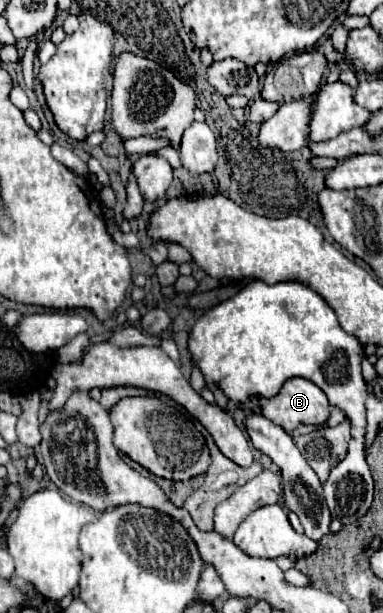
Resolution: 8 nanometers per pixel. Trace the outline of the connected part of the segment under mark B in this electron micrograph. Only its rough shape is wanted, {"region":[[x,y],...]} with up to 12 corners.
{"region":[[308,379],[260,399],[262,415],[292,433],[324,425],[328,399]]}

